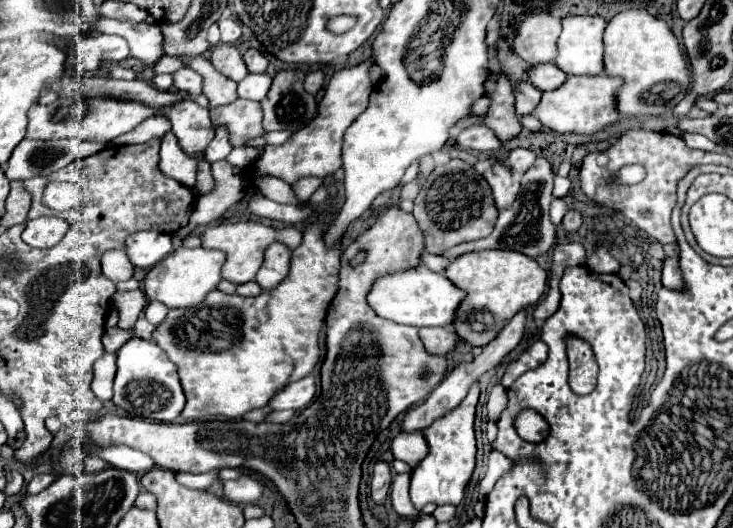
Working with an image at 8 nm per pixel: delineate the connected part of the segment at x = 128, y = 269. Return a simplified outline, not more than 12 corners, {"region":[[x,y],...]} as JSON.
{"region":[[121,249],[101,255],[101,269],[113,283],[135,271]]}

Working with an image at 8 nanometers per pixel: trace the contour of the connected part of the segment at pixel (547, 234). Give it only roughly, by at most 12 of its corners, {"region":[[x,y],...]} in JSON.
{"region":[[538,156],[521,179],[515,203],[499,213],[487,239],[467,251],[511,249],[533,259],[557,235],[549,221],[551,163]]}

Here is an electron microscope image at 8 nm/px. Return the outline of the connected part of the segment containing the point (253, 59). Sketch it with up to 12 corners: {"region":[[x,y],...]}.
{"region":[[261,51],[243,55],[249,73],[265,73],[269,61]]}

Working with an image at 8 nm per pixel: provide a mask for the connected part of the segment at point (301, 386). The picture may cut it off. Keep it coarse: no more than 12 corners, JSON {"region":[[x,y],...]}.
{"region":[[315,377],[289,383],[269,403],[273,409],[305,409],[315,397]]}

